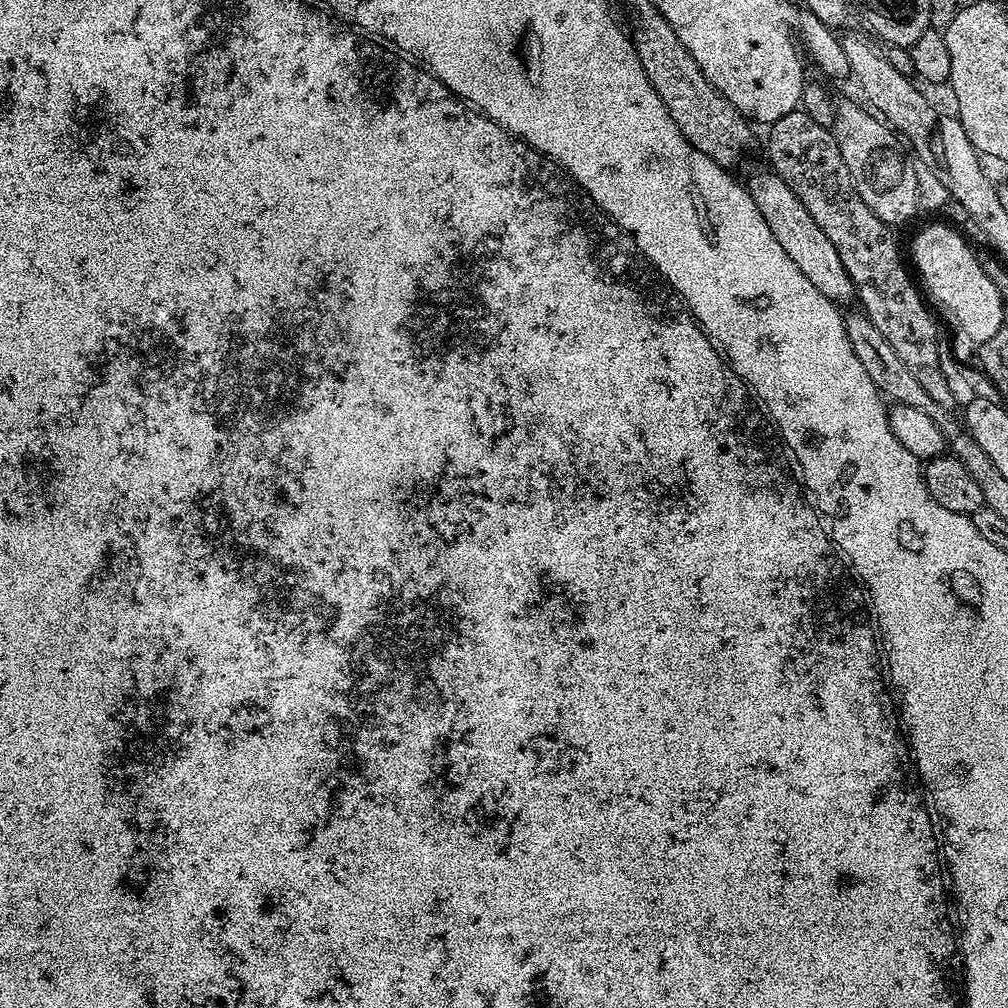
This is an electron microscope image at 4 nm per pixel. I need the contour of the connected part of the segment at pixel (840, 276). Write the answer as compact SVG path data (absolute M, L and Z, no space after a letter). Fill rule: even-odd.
M765 170L756 172L749 180L746 180L746 187L750 195L754 198L754 206L758 206L758 214L762 214L766 226L770 226L770 234L786 250L786 258L791 258L794 266L806 274L806 279L814 282L826 298L830 298L833 304L844 306L856 295L856 288L850 282L850 274L846 274L846 266L842 266L842 258L838 258L838 250L834 250L834 245L826 234L822 234L822 229L818 227L818 222L810 218L810 210L798 202L794 190L786 186L786 182L777 172Z

